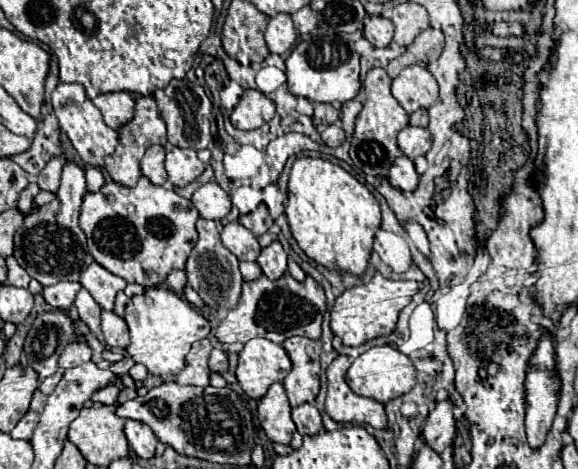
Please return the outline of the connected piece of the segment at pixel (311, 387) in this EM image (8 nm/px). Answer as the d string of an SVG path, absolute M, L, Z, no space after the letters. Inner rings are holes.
M291 336L283 342L283 348L293 362L293 370L283 380L289 404L293 408L305 402L315 404L315 396L320 391L321 342L305 336Z

